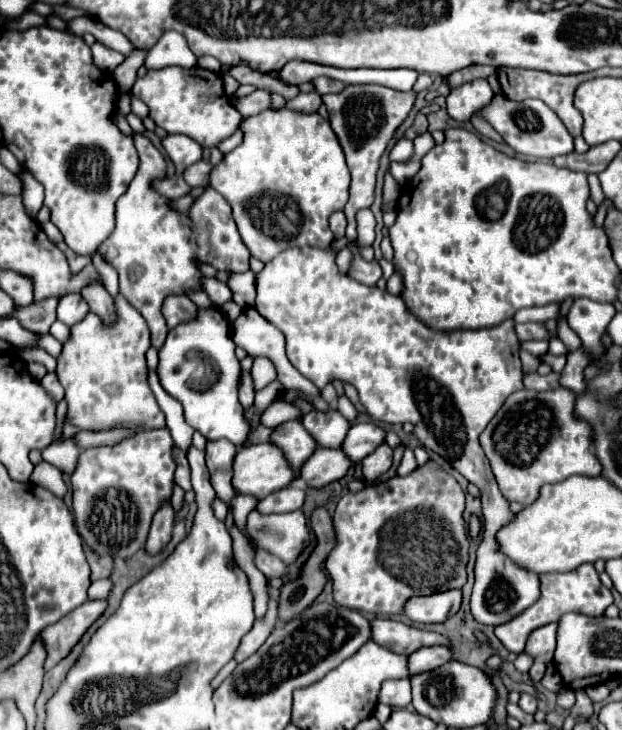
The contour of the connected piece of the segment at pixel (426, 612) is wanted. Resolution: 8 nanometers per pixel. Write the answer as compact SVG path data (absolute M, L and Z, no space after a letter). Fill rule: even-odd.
M460 590L436 592L430 596L416 596L404 604L404 616L412 624L436 624L450 618L462 602Z

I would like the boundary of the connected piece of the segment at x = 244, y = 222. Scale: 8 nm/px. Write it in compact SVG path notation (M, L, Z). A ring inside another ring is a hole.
M268 108L268 110L264 110L264 112L256 114L256 116L244 118L244 120L242 120L242 124L240 124L240 128L244 130L244 142L242 142L238 148L234 148L232 152L224 154L222 162L220 162L220 164L218 164L218 166L212 170L212 174L210 174L210 186L212 186L216 192L220 192L220 194L222 194L222 196L228 200L228 204L232 206L232 216L234 216L234 220L236 220L238 232L240 232L240 236L242 236L242 242L246 244L246 248L250 250L250 254L252 254L254 258L262 260L262 262L268 262L268 260L272 260L274 256L278 256L278 252L282 252L286 246L298 246L298 248L302 248L302 246L328 248L328 246L332 244L332 240L334 240L332 230L328 228L328 216L330 216L332 212L336 212L336 210L342 210L342 208L344 208L344 204L346 204L346 200L348 200L348 184L350 184L350 172L348 172L348 166L346 166L346 160L344 160L344 152L342 152L342 148L340 148L340 142L338 142L336 134L332 132L332 128L330 128L328 120L324 120L320 114L288 112L288 108L280 108L280 110L272 110L272 108ZM268 192L270 192L270 202L272 202L272 208L270 208L270 204L268 204L268 208L266 208L266 206L262 206L262 200L266 200L266 198L268 198ZM286 198L290 198L290 200L292 200L292 202L298 206L298 212L300 212L302 222L300 222L300 228L298 228L298 232L296 232L294 236L290 236L290 238L286 236L286 238L280 238L280 240L278 240L278 230L272 230L272 228L268 228L266 224L278 226L280 202L286 202ZM264 208L266 208L266 210L274 210L274 212L270 212L270 214L264 218L264 212L266 212Z

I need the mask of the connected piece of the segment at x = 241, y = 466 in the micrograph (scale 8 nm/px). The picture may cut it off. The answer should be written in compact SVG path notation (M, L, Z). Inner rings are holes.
M266 442L238 448L234 456L232 486L240 494L250 494L256 500L286 488L296 472L288 466L282 452Z

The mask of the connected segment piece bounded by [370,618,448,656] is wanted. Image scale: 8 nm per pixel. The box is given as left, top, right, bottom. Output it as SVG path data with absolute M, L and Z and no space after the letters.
M374 618L370 622L370 626L372 626L372 640L376 644L380 644L396 654L402 654L402 656L408 656L424 646L436 646L436 644L448 646L448 640L444 636L440 636L436 632L418 630L418 628L398 622L398 620Z

